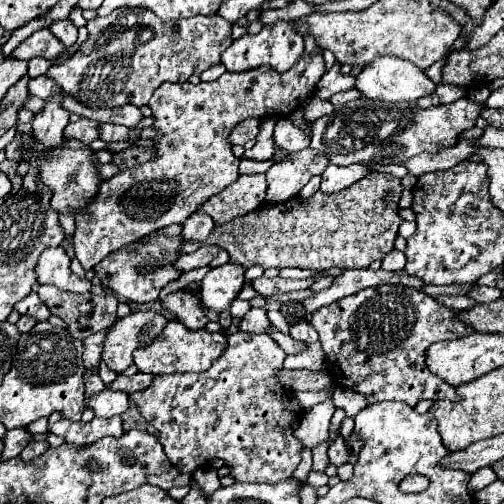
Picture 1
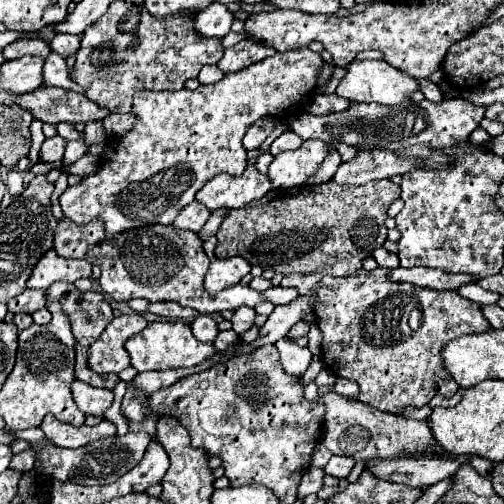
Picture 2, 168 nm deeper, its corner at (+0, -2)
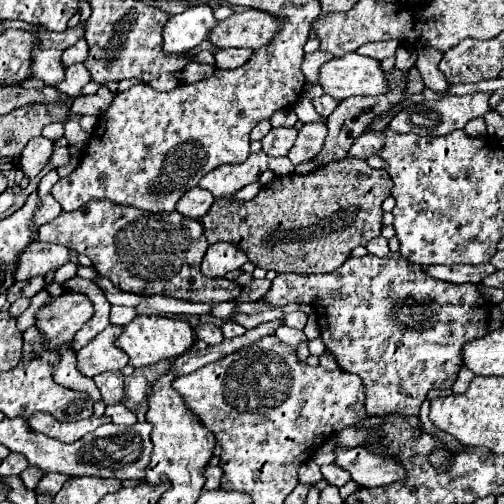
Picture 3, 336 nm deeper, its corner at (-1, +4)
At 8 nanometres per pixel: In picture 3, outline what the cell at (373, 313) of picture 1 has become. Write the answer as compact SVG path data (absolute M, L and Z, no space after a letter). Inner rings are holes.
M390 252L384 258L372 254L364 258L352 256L332 274L278 274L272 280L266 300L272 306L296 300L314 308L326 350L334 354L342 370L362 378L366 386L366 412L370 416L418 416L430 390L448 390L456 382L458 370L462 368L462 344L484 336L490 324L488 302L476 286L428 278L420 266L408 264L400 252Z

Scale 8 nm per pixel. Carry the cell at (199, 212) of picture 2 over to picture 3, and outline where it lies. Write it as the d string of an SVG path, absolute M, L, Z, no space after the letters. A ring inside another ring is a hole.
M192 188L188 190L182 198L180 198L180 204L176 206L176 210L186 216L186 218L192 218L192 220L200 220L212 206L212 194L208 190L202 190L202 188Z

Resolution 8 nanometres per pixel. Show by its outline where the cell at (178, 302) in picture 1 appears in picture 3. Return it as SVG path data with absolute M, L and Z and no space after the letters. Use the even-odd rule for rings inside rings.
M200 324L196 326L196 338L198 340L204 340L206 344L220 344L224 340L224 334L220 330L220 326L216 324Z

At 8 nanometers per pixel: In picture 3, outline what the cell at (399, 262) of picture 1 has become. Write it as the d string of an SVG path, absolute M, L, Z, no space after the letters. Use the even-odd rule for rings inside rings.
M378 236L378 238L370 240L370 242L366 244L366 250L368 250L370 254L378 256L378 258L384 258L384 256L388 256L388 254L390 254L390 248L388 248L388 240L386 240L384 236Z

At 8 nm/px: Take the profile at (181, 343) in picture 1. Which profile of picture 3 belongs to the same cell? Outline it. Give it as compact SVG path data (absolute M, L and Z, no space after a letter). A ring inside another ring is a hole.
M136 316L120 334L116 340L116 346L120 346L130 356L130 366L142 368L148 364L156 364L166 358L176 358L188 352L196 342L194 330L186 320L180 318L164 318L164 316Z

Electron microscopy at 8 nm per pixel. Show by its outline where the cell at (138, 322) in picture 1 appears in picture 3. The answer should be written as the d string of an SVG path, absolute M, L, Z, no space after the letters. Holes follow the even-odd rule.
M110 324L100 336L90 340L78 354L78 370L84 376L96 376L108 370L122 370L128 364L128 354L116 346L124 326Z

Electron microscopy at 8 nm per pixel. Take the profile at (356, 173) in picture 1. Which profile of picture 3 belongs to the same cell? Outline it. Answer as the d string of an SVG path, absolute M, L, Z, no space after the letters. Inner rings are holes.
M384 130L366 132L366 134L362 134L362 136L352 144L352 148L348 150L348 156L346 156L346 158L368 160L372 154L378 154L378 152L384 148L384 142L386 142Z

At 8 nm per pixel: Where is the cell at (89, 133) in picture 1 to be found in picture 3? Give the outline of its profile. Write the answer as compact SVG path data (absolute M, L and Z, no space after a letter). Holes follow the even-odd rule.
M38 136L36 140L28 142L20 160L20 168L28 178L34 178L48 164L52 156L52 148L54 148L54 142L44 136Z

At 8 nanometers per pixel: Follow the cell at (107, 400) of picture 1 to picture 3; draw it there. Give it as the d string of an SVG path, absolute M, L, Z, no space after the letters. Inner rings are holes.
M64 350L62 352L62 358L60 358L60 364L54 372L54 380L60 384L60 386L66 386L70 390L78 390L78 392L86 392L94 402L102 400L100 396L100 390L96 388L94 380L84 376L78 366L76 366L76 356L70 352L70 350Z

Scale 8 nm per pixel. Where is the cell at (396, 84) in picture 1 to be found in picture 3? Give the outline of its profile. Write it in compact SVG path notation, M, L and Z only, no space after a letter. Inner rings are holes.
M350 52L322 66L320 86L328 96L344 100L350 96L384 94L388 92L388 78L378 60Z

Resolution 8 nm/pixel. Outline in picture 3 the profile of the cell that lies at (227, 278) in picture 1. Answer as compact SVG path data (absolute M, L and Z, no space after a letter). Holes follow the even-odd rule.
M222 242L222 244L212 244L204 256L202 262L202 274L208 278L222 278L232 270L242 268L248 262L246 254L238 250L236 246Z

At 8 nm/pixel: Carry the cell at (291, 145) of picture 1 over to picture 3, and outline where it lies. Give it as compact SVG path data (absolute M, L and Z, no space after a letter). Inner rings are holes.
M272 128L262 138L262 150L268 156L286 156L288 150L294 146L296 136L298 136L296 128Z

